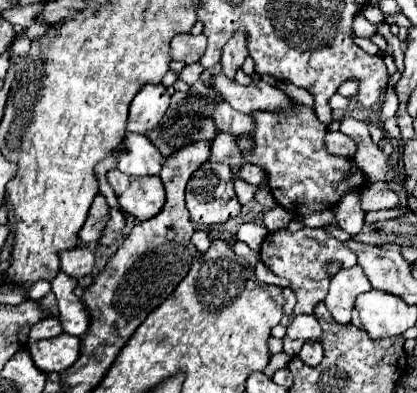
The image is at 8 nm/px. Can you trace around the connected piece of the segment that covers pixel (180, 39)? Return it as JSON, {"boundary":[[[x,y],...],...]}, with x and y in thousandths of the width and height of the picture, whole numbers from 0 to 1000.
{"boundary":[[[427,87],[412,102],[412,148],[436,153],[441,163],[465,163],[484,148],[494,127],[494,92],[460,92],[460,87]]]}

